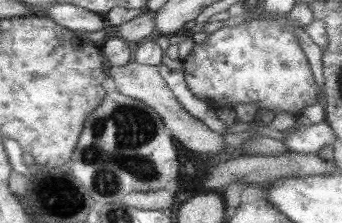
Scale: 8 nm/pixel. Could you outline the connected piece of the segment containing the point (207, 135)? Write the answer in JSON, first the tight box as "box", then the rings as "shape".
{"box":[106,61,228,156],"shape":[[[134,61],[122,66],[108,65],[106,75],[113,80],[115,89],[120,91],[122,95],[142,101],[156,113],[159,113],[163,123],[171,129],[171,137],[184,144],[186,149],[202,155],[214,156],[228,147],[224,144],[222,134],[210,131],[204,123],[194,119],[186,109],[182,109],[178,99],[166,86],[164,79],[161,79],[157,66],[144,65]]]}

